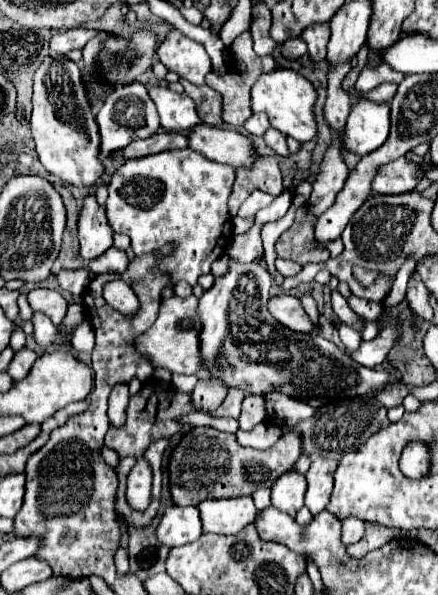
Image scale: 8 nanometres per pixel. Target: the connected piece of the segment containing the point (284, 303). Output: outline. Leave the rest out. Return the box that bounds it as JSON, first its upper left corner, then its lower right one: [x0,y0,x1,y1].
[269,294,313,332]

